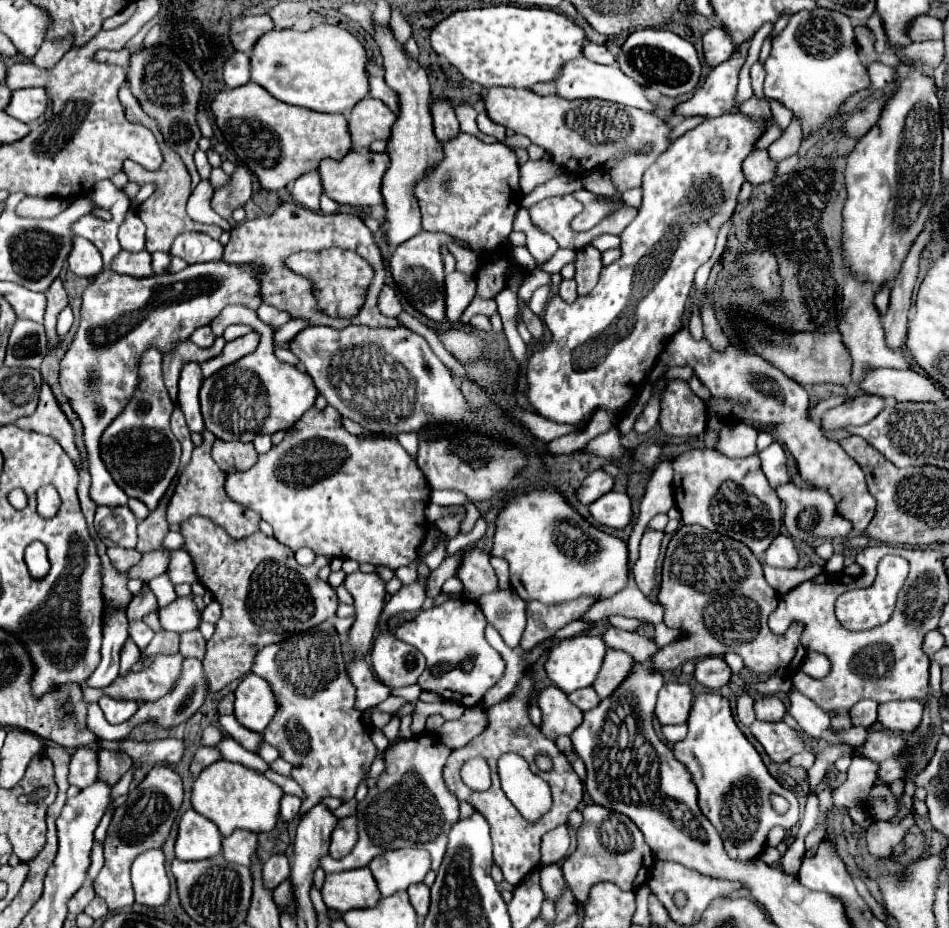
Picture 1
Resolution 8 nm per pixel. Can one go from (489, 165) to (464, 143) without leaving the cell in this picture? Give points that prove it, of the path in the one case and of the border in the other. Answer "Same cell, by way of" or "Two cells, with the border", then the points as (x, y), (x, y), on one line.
Same cell, by way of (475, 157)

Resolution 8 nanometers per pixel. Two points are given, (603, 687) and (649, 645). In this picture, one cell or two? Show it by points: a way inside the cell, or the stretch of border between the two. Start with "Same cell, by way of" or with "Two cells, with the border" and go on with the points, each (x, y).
Two cells, with the border (606, 648), (624, 650), (625, 652), (627, 652), (629, 656), (632, 656), (636, 660), (636, 662)

